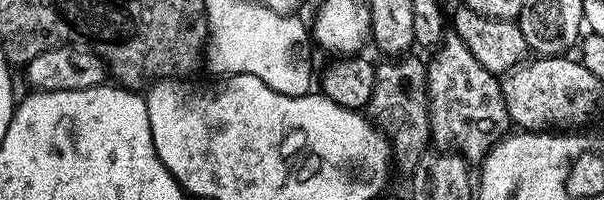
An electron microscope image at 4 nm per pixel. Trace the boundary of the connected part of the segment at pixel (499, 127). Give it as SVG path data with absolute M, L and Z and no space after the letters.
M457 35L447 36L429 58L426 66L426 90L430 92L430 135L439 146L449 147L466 158L467 162L478 163L489 153L491 147L498 144L511 132L512 122L508 115L508 107L504 107L501 80L495 74L480 67L476 55L468 51L468 47Z

